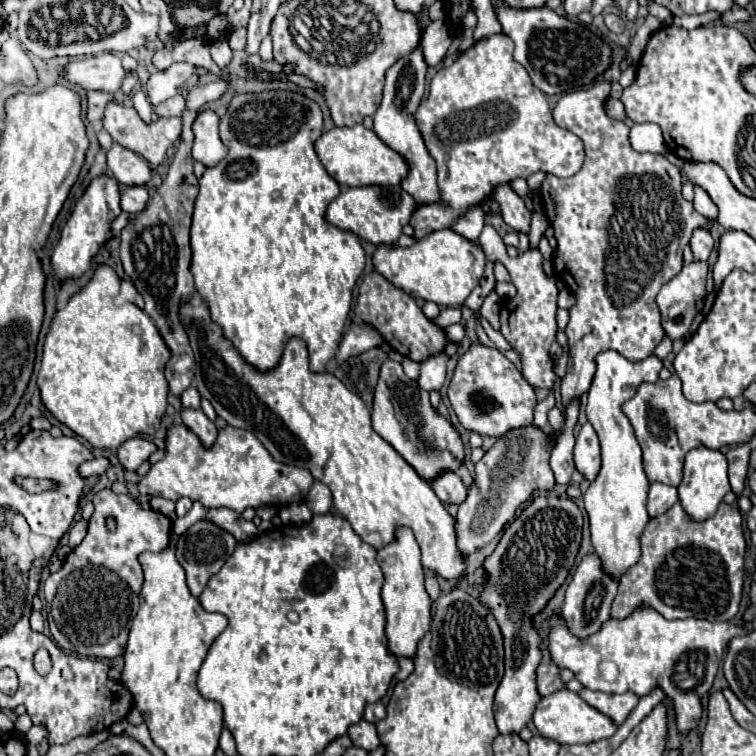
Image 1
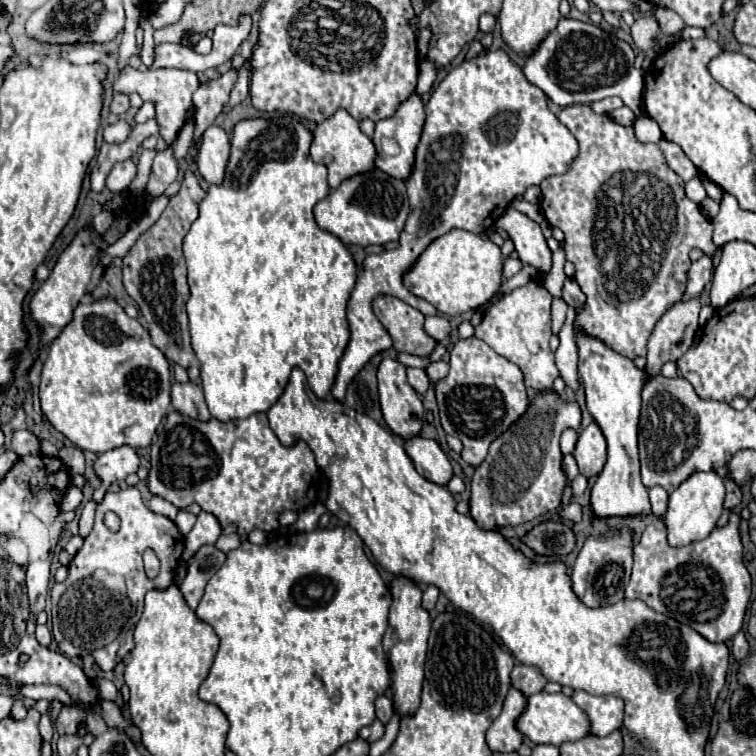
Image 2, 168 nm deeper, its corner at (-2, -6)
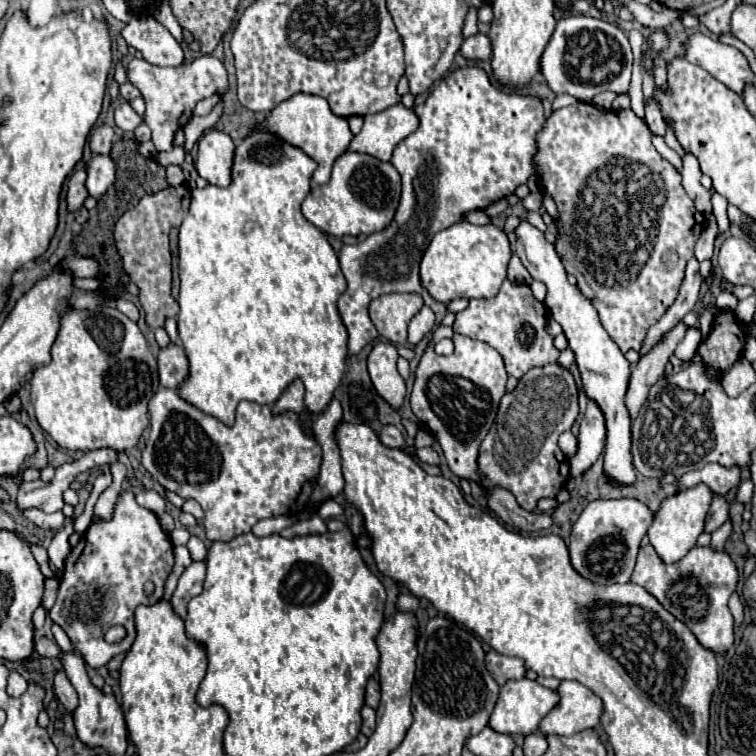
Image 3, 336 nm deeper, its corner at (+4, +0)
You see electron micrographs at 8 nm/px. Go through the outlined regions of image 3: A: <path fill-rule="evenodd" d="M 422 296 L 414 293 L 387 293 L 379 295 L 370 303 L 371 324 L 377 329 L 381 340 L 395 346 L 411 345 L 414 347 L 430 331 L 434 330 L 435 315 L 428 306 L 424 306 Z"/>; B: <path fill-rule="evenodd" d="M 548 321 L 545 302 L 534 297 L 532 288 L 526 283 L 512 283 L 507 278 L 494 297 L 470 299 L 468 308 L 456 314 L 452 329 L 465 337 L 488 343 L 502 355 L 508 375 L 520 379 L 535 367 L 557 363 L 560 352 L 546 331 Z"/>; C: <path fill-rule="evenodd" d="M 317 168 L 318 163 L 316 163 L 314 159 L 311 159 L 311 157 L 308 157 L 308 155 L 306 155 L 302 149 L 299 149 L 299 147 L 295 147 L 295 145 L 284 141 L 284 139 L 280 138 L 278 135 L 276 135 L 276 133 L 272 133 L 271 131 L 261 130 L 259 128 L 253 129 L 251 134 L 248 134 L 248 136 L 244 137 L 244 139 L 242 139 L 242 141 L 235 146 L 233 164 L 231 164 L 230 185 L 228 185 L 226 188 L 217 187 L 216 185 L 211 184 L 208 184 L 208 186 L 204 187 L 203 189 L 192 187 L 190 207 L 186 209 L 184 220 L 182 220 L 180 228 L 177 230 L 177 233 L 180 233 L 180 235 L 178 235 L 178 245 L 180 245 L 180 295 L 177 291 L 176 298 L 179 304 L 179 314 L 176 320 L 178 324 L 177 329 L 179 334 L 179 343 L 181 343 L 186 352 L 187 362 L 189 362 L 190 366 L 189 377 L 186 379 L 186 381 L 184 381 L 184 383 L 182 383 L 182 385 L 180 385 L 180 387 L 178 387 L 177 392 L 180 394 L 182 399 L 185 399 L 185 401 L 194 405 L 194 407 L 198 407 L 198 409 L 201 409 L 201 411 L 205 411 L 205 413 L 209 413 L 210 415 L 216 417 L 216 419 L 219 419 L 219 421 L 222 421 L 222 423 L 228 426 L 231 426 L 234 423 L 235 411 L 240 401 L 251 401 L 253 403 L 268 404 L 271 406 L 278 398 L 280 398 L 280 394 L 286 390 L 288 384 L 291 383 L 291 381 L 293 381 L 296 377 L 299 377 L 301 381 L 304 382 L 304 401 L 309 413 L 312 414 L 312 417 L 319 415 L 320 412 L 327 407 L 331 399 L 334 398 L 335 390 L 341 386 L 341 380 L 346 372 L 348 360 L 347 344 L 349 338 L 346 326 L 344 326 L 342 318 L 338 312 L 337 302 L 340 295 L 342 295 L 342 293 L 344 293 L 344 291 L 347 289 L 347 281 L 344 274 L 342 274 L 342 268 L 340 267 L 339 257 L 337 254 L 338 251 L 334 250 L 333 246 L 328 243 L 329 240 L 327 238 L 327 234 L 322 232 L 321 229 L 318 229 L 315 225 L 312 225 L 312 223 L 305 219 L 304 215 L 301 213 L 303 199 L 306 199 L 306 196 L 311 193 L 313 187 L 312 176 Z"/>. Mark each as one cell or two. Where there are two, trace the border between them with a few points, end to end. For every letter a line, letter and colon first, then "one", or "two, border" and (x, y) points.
A: two, border (423, 305), (407, 324), (406, 341), (408, 344)
B: one
C: one

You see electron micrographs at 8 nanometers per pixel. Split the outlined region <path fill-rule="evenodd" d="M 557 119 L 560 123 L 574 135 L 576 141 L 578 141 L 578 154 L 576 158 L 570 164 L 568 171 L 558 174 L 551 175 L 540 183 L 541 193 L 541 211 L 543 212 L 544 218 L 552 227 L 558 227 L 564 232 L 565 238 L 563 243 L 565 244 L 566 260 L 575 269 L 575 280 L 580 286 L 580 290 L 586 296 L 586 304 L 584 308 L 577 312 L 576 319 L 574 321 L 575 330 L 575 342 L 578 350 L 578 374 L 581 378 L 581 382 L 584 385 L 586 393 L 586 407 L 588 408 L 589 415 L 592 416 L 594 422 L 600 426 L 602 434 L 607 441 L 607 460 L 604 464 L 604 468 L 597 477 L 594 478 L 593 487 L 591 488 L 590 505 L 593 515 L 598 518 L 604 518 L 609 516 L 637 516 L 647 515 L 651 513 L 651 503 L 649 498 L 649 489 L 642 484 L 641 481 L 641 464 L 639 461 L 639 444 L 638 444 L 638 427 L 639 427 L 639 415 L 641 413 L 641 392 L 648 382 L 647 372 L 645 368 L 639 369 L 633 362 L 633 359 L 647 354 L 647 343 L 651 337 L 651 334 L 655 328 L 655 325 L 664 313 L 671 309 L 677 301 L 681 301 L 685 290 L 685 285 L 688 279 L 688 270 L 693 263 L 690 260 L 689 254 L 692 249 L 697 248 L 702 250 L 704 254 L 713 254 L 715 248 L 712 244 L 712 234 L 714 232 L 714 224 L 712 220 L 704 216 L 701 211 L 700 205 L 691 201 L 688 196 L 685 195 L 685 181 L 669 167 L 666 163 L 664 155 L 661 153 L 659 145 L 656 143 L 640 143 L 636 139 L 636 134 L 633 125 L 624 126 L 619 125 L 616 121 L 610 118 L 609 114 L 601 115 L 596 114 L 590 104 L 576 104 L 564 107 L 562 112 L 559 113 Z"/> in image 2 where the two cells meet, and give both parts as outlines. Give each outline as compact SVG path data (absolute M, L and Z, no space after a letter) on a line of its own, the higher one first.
M576 104L564 107L562 112L559 113L557 119L560 123L574 135L576 141L578 141L578 154L576 158L570 164L568 171L551 175L540 183L541 193L541 211L544 218L552 227L558 227L564 232L565 238L563 243L565 244L566 260L575 269L575 280L580 286L580 290L586 296L586 304L584 308L577 312L576 319L574 321L575 332L582 331L587 333L588 336L597 337L600 341L603 341L607 347L610 347L616 353L620 353L624 357L633 360L640 356L647 354L647 343L651 337L651 334L655 328L655 325L664 313L671 309L677 301L681 301L685 290L685 285L688 279L688 270L693 263L690 260L689 254L692 249L697 248L702 250L704 254L713 254L715 248L712 244L712 234L714 232L714 224L712 220L704 216L701 211L700 205L691 201L688 196L685 195L685 181L669 167L666 163L664 155L661 153L659 145L656 143L640 143L636 139L636 134L633 125L624 126L619 125L616 121L610 118L609 114L601 115L596 114L590 104Z
M582 331L575 332L578 350L578 374L586 393L586 407L594 422L600 426L607 441L607 460L604 468L594 478L591 488L590 505L593 515L598 518L609 516L637 516L651 513L649 489L641 481L641 464L639 461L638 427L641 413L641 392L648 382L645 368L636 367L633 360L616 353L597 337L588 336Z

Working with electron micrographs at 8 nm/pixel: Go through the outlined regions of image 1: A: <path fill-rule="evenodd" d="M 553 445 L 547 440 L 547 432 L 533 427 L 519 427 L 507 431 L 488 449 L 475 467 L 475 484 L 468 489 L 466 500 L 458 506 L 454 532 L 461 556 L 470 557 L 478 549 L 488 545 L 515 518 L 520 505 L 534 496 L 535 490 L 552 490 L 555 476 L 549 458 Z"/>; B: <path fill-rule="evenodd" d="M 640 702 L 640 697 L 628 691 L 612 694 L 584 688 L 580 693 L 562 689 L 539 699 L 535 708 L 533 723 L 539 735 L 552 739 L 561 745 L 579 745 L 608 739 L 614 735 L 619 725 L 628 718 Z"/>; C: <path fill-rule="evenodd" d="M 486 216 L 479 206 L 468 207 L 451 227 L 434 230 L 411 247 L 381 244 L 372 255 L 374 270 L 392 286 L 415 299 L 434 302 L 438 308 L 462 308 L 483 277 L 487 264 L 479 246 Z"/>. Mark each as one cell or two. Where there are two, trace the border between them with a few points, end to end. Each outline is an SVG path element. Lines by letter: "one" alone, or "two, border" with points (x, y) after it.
A: one
B: two, border (577, 694), (589, 704), (607, 714), (618, 725)
C: two, border (448, 228), (463, 236), (478, 244)

